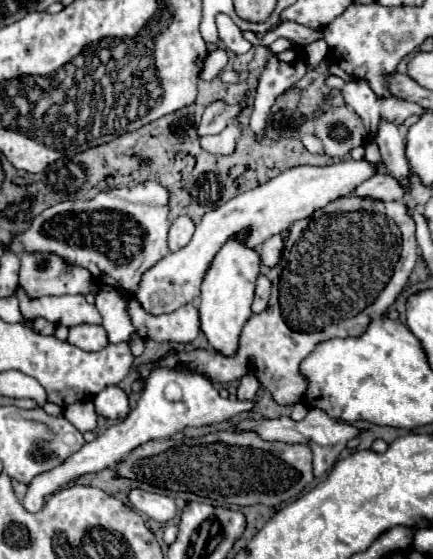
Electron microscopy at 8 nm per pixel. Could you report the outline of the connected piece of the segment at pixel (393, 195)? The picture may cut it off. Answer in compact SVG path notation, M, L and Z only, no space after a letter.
M378 172L372 178L364 180L352 194L358 198L372 198L372 200L388 202L388 200L402 200L406 190L402 186L398 186L398 182L394 182L394 178Z

